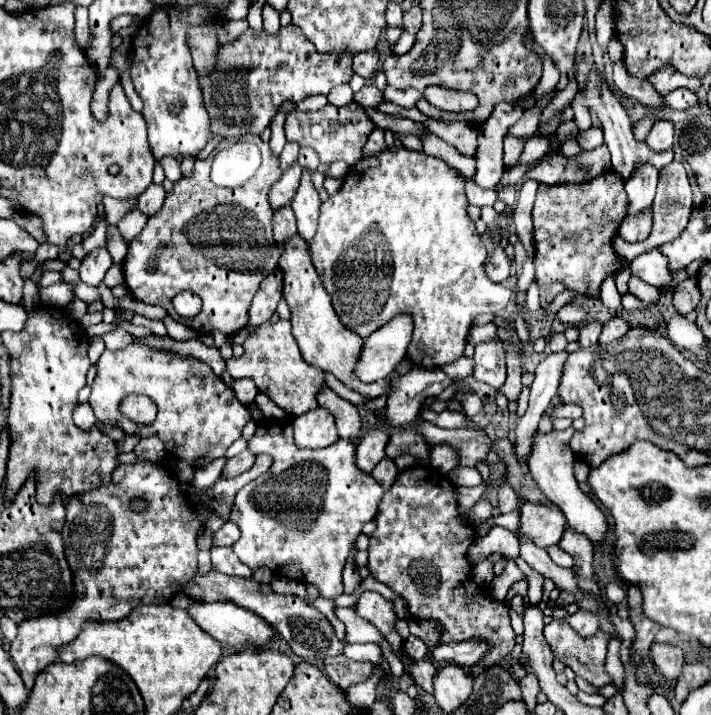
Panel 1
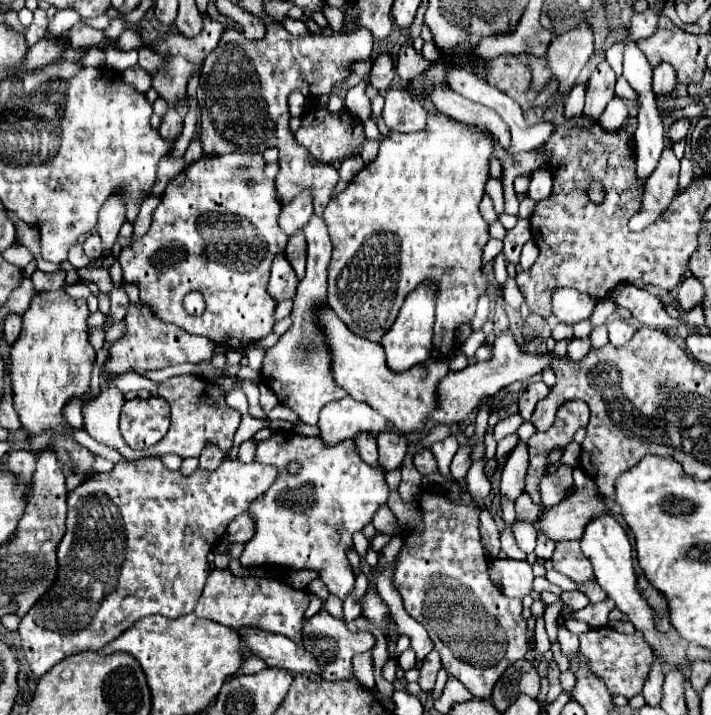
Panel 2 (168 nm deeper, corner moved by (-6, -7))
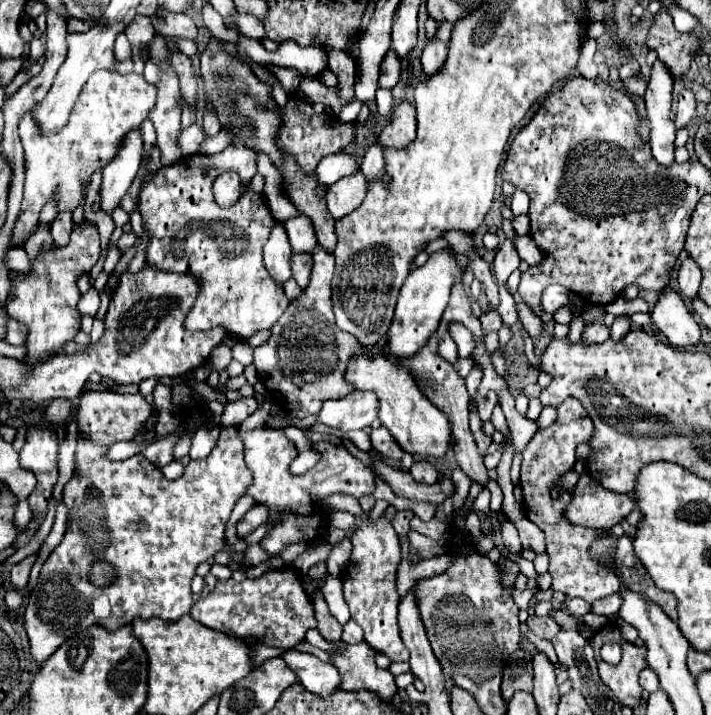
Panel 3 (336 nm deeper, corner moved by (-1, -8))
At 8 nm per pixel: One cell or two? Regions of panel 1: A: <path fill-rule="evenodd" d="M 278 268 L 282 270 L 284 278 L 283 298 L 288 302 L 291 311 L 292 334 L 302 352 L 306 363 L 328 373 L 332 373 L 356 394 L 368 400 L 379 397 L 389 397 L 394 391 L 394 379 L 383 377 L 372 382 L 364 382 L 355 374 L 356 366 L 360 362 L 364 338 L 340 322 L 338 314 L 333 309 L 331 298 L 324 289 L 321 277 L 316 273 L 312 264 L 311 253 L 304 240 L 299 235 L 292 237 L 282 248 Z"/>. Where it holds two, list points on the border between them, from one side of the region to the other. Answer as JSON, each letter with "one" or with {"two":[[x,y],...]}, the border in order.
{"A":"one"}

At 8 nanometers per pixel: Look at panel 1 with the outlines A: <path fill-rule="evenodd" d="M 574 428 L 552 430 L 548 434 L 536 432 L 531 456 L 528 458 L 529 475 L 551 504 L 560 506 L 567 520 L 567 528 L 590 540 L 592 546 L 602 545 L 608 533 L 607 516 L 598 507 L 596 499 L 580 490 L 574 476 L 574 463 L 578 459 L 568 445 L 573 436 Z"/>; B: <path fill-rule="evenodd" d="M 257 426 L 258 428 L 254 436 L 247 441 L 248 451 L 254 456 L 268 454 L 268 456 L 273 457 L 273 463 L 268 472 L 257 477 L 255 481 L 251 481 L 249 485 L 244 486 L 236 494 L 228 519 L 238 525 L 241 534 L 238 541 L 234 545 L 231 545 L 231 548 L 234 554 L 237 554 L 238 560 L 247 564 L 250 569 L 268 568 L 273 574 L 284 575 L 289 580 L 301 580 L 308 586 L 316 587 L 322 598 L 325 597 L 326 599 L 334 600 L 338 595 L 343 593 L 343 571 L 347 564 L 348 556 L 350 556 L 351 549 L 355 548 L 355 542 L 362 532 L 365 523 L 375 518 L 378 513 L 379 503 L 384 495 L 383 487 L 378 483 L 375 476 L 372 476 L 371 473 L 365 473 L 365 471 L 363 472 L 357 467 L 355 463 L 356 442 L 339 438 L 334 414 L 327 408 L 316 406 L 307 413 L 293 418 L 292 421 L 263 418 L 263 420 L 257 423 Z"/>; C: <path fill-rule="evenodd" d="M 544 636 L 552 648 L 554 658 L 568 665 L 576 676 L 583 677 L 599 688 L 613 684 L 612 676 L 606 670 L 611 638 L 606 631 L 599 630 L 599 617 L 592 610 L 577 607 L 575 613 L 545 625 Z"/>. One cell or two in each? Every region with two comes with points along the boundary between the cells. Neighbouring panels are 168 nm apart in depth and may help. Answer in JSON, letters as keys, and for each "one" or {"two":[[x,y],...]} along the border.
{"A":"one","B":{"two":[[290,421],[294,442],[300,448],[328,446],[339,438]]},"C":{"two":[[562,620],[565,620],[582,636],[589,636],[599,630]]}}

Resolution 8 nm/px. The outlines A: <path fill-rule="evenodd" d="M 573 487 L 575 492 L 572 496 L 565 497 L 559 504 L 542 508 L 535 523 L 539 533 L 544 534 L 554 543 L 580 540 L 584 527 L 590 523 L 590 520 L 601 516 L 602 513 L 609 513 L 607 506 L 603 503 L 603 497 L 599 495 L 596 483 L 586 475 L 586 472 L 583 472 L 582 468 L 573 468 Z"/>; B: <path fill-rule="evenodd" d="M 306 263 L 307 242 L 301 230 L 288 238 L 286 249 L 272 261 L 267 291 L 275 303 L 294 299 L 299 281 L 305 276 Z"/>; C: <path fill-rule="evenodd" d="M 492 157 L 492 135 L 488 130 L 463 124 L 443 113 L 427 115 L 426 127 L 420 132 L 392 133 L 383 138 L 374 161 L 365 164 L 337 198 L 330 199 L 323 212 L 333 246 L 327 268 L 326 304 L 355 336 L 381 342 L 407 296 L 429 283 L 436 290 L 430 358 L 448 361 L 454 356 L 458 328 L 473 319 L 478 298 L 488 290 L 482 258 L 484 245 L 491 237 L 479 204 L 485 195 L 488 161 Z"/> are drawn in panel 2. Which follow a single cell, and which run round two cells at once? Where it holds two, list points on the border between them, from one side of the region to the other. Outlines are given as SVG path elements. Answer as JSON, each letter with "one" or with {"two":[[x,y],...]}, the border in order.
{"A":"one","B":{"two":[[283,252],[283,256],[299,280]]},"C":"one"}

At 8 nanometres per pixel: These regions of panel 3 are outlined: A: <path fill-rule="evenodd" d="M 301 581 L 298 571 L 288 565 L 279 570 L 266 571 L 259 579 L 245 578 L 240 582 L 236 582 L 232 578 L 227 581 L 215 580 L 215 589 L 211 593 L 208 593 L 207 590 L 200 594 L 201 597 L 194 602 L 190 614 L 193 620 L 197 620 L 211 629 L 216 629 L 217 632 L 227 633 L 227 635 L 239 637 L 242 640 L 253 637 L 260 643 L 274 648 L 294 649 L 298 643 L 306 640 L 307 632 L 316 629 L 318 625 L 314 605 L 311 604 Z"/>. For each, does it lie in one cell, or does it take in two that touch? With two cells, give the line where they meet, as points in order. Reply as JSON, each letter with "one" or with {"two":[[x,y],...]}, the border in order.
{"A":"one"}

